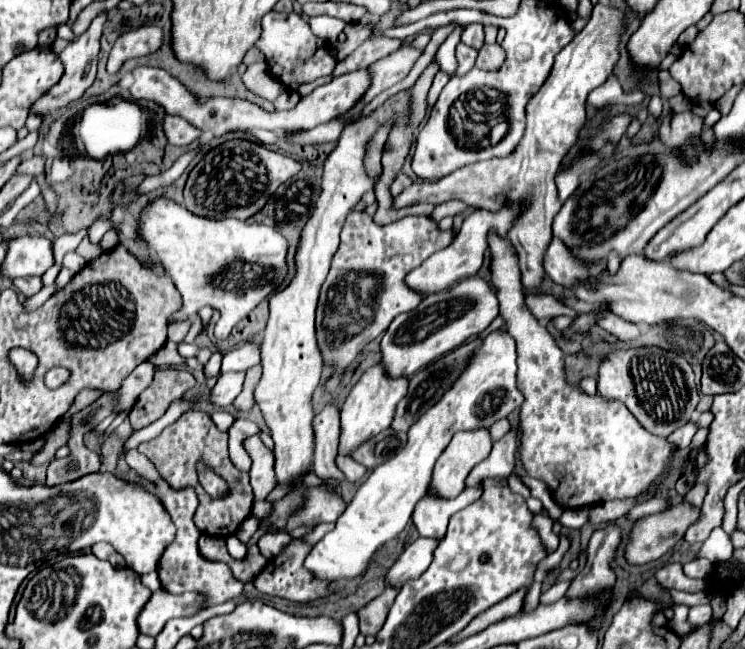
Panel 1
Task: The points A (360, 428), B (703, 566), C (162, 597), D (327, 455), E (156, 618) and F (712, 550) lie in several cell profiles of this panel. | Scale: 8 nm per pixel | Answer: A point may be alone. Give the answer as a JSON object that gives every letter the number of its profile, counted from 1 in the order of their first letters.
{"A":1,"B":2,"C":3,"D":4,"E":3,"F":5}

